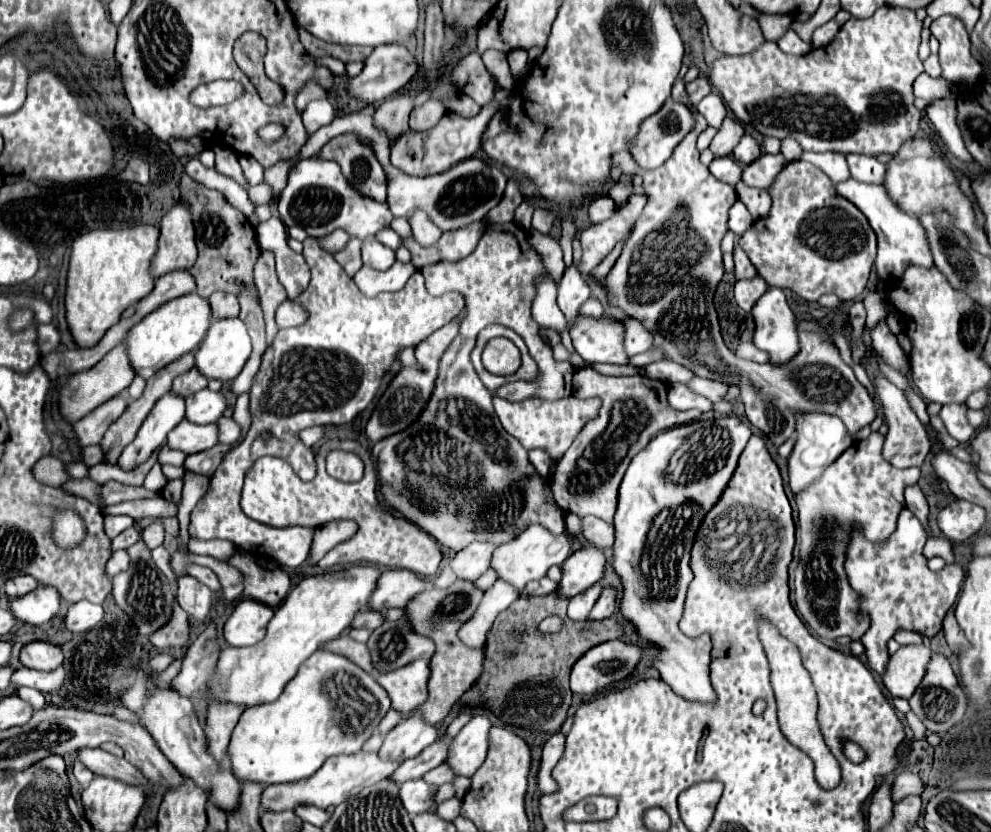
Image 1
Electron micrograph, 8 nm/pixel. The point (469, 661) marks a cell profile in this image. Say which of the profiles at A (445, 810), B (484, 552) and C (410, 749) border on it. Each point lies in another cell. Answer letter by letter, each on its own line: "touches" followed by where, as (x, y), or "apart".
A: apart
B: touches (466, 579)
C: touches (428, 720)

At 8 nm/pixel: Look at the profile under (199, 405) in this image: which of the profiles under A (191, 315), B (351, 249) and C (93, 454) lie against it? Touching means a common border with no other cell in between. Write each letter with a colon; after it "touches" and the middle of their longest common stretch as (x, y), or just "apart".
A: apart
B: apart
C: apart

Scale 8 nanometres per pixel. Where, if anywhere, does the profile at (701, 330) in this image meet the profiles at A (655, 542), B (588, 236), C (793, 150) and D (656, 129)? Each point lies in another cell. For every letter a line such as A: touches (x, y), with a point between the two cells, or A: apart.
A: touches (750, 425)
B: touches (644, 207)
C: apart
D: touches (666, 159)

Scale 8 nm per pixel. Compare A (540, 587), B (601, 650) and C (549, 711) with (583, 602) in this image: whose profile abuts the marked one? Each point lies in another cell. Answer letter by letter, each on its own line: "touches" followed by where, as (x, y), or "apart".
A: apart
B: apart
C: touches (570, 617)

